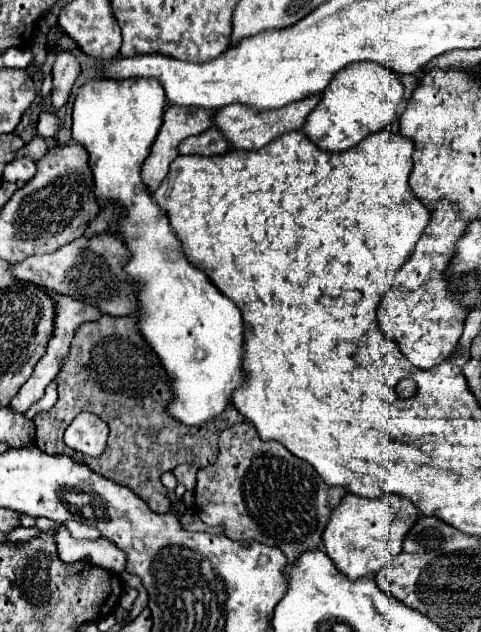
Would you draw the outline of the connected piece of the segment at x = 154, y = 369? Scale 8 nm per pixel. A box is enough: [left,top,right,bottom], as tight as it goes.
[33,315,245,515]

